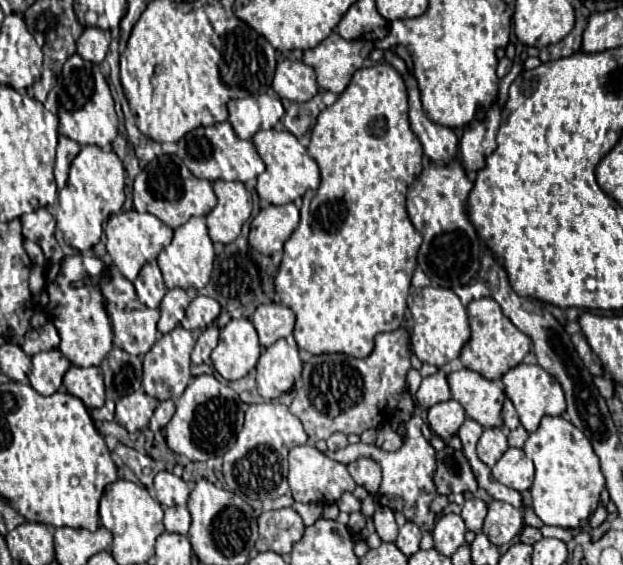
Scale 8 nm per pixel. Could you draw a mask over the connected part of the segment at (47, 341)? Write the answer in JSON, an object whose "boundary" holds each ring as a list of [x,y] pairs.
{"boundary":[[[45,324],[37,330],[31,330],[25,336],[25,342],[21,344],[21,348],[25,350],[27,356],[35,356],[37,352],[53,350],[57,346],[59,346],[59,334],[57,334],[57,328],[53,324]]]}

